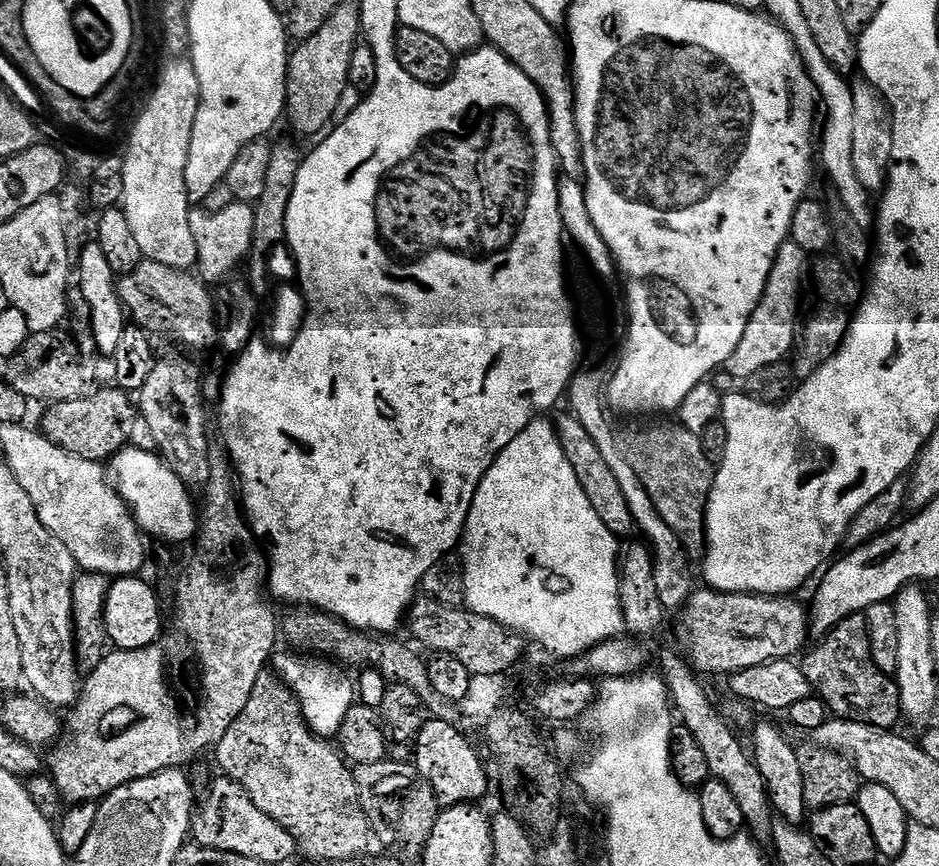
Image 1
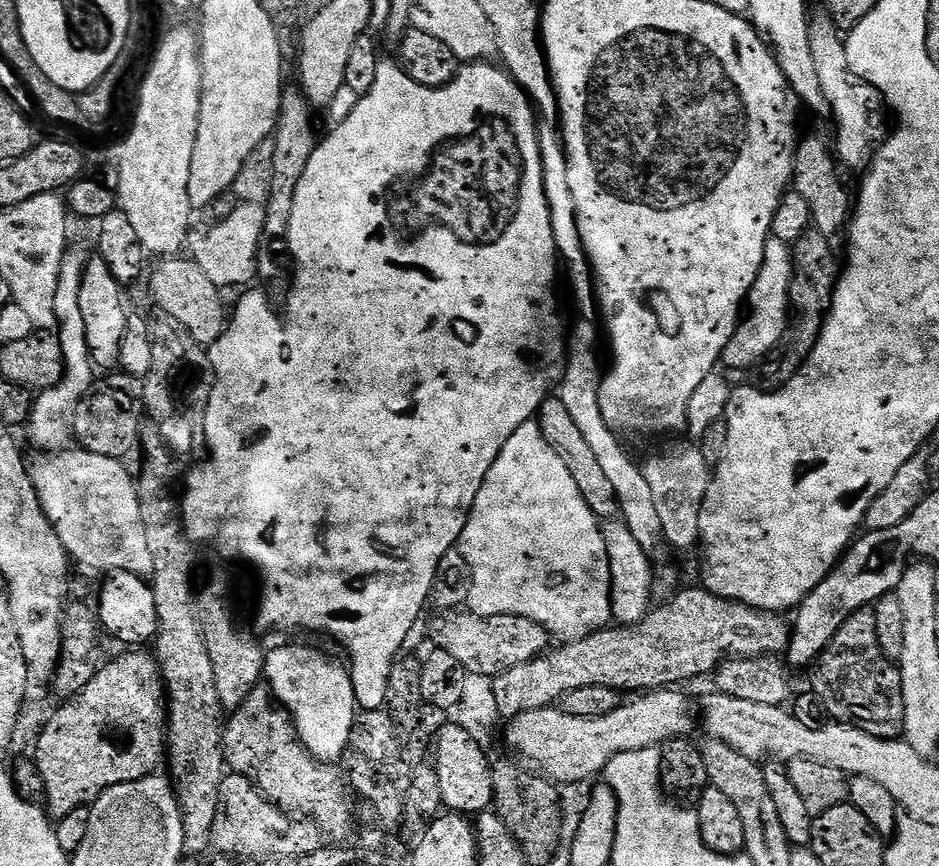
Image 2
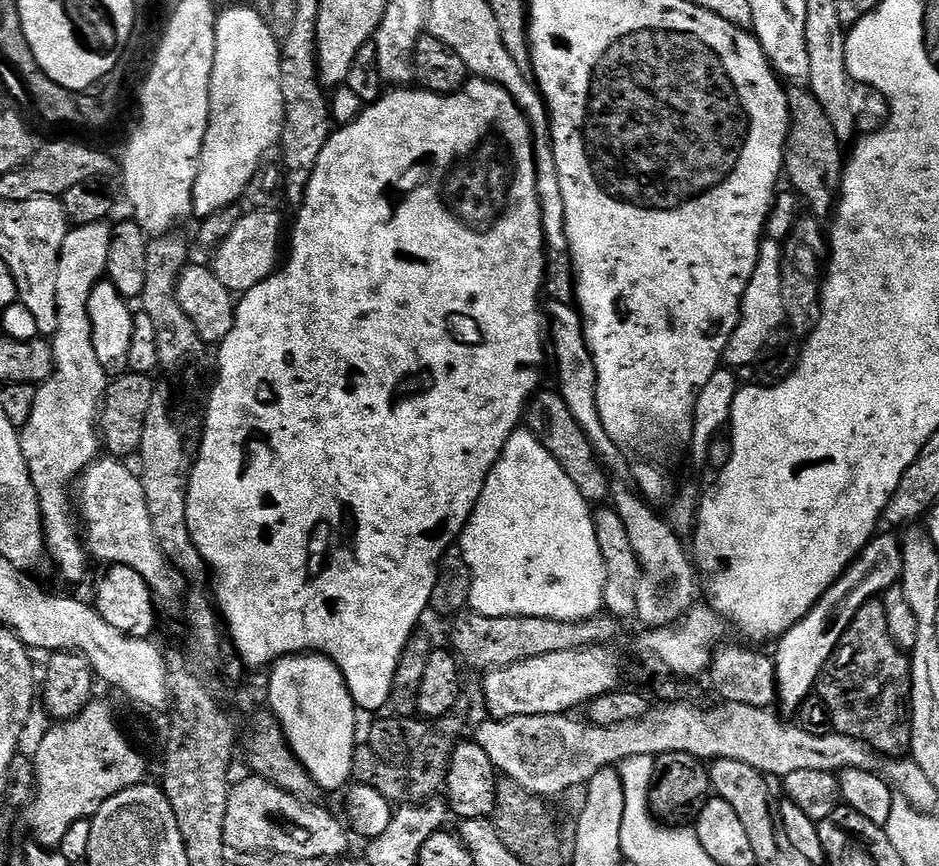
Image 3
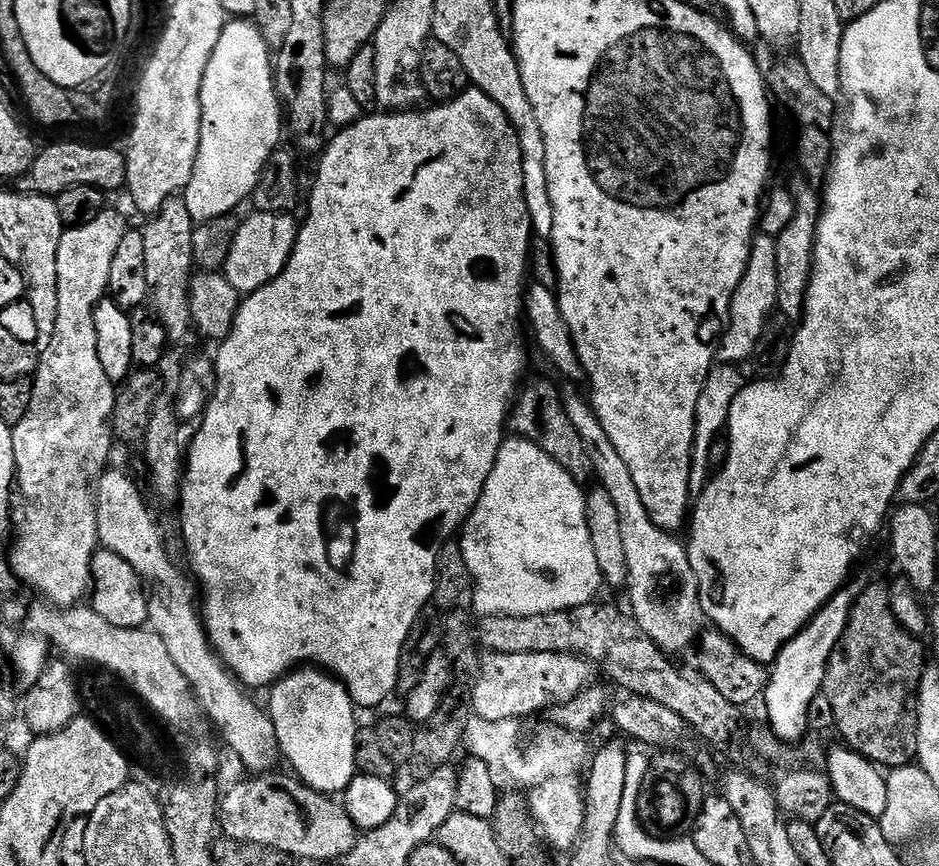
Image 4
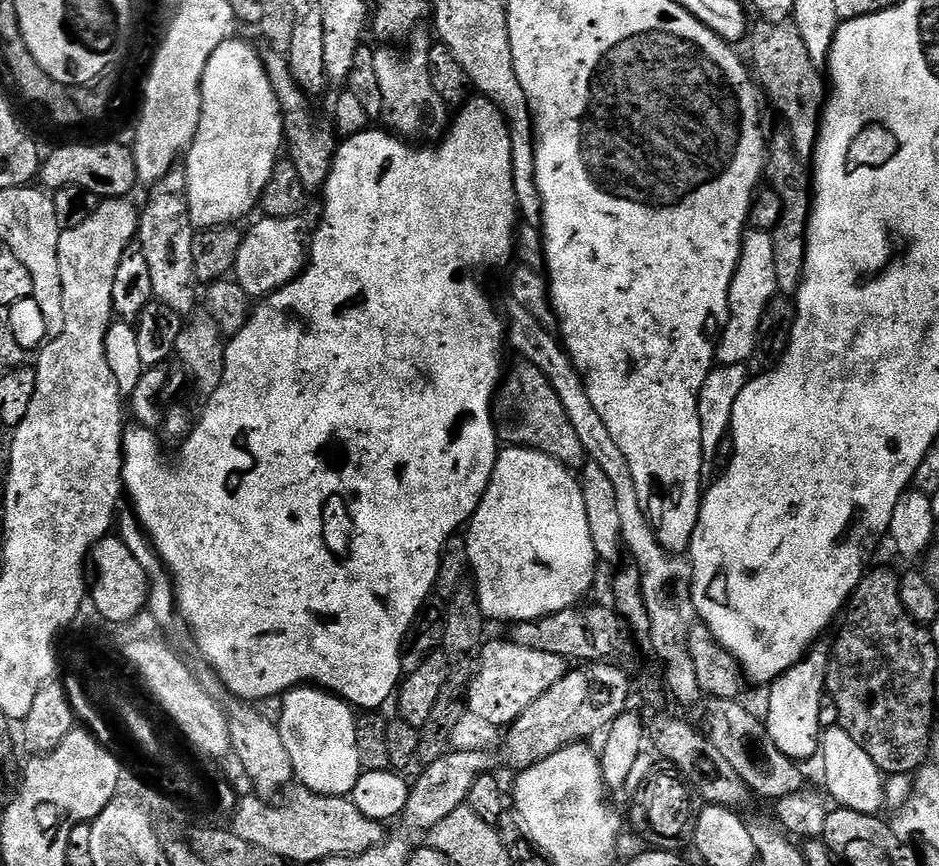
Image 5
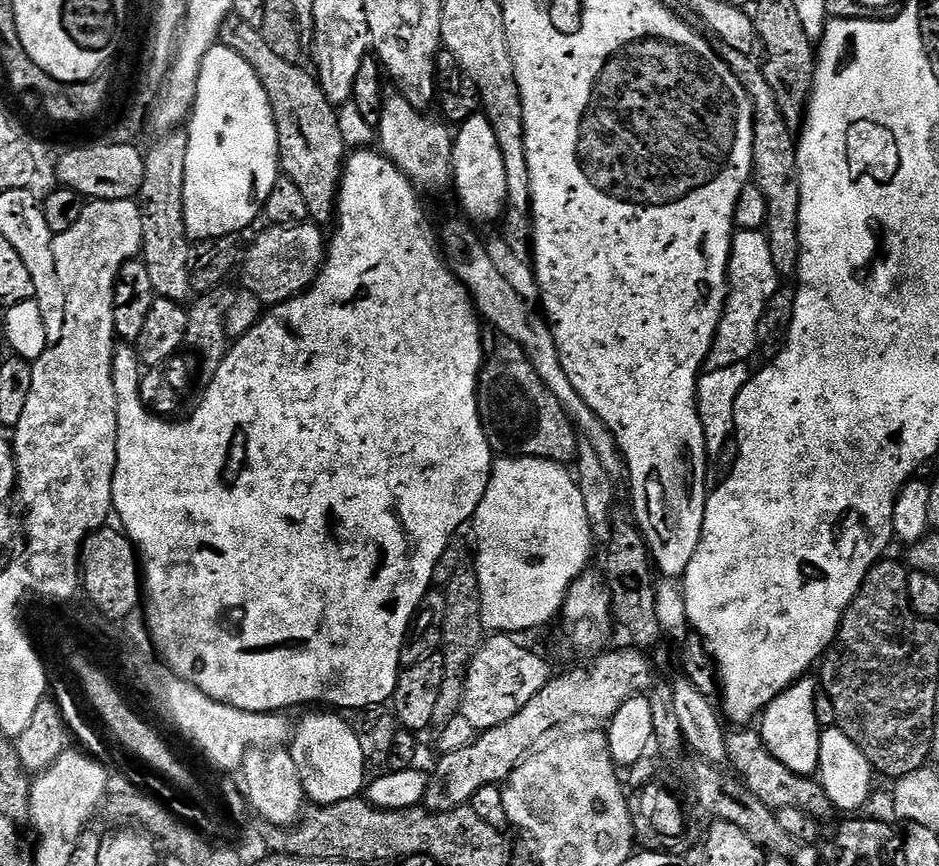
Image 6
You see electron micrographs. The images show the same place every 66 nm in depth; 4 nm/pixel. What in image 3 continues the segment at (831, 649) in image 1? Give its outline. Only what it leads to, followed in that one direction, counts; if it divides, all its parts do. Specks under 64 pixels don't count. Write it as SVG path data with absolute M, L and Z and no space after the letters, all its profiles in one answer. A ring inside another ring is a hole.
M883 599L868 600L860 607L858 614L854 614L854 622L846 626L846 634L842 634L830 662L826 662L818 678L815 695L820 696L822 702L826 702L835 731L862 742L881 758L900 758L912 747L911 689L912 661L909 653L899 648L894 638L890 638Z

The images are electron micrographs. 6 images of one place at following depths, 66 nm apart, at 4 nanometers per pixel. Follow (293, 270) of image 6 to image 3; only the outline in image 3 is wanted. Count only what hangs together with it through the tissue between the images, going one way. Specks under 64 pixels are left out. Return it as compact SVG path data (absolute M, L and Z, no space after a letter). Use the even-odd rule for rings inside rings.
M248 210L234 226L226 242L222 242L219 248L215 249L216 256L210 261L210 267L218 282L226 286L233 294L243 294L248 292L254 286L258 286L262 281L268 279L273 272L277 271L278 263L276 259L280 256L280 216L276 210Z

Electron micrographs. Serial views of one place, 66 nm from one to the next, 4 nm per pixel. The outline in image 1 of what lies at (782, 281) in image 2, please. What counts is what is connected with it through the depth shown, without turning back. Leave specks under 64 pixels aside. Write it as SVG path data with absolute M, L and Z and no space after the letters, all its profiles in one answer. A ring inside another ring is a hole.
M791 240L784 241L776 254L760 303L748 320L746 334L742 334L742 342L738 342L734 354L727 362L726 372L737 376L737 381L743 382L750 374L762 370L762 366L781 363L787 357L784 355L793 351L794 341L798 336L797 296L803 268L805 271L806 254Z

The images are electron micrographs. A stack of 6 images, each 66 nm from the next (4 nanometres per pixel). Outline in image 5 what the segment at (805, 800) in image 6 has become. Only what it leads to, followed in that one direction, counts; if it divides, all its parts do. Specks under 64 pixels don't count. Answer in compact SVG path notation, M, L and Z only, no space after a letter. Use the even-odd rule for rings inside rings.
M711 698L703 705L703 731L708 741L722 753L722 758L730 762L730 766L746 782L749 793L754 797L761 796L764 800L775 802L786 798L786 794L794 794L805 787L800 777L801 765L791 760L774 742L768 733L768 725L760 720L740 700ZM708 703L708 705L706 705Z

